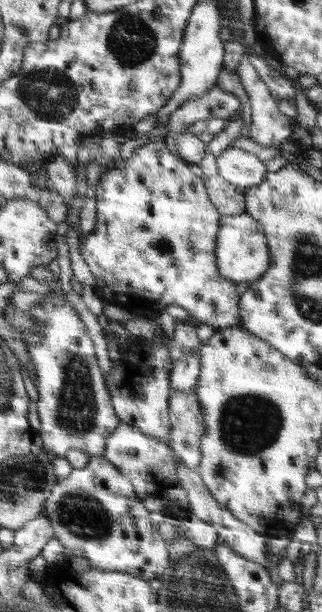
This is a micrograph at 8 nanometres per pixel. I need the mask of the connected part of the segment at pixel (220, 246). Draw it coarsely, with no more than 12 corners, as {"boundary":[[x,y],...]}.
{"boundary":[[247,213],[222,216],[219,274],[257,280],[270,263],[260,225]]}

